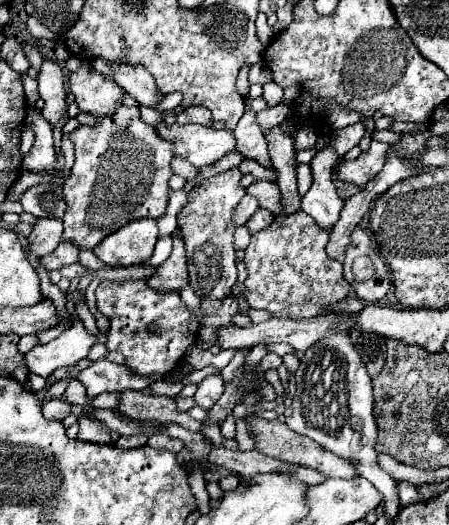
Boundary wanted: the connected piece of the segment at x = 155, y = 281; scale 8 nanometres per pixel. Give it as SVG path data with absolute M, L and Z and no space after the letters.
M174 235L174 249L172 255L158 267L156 275L148 279L148 285L156 291L170 293L180 291L188 285L188 271L186 271L186 255L184 255L184 241Z

